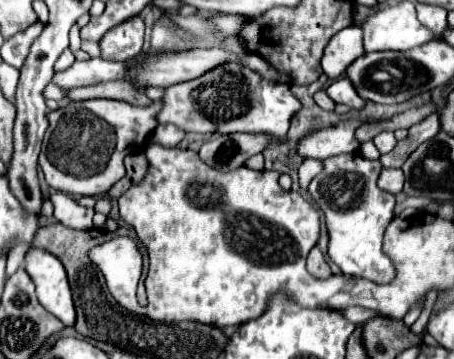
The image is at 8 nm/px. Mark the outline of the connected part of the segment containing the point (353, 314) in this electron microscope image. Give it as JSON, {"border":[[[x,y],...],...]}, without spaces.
{"border":[[[348,307],[346,311],[344,311],[344,315],[348,315],[348,319],[352,319],[352,323],[364,323],[364,321],[368,321],[368,319],[372,319],[372,317],[380,317],[380,313],[378,311],[368,311],[368,309],[364,309],[364,307]]]}

